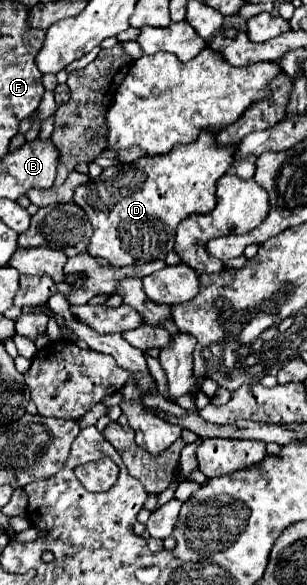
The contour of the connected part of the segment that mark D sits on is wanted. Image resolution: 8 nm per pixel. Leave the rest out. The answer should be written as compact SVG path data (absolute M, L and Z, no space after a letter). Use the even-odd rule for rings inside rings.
M202 131L198 141L190 145L176 145L166 155L106 167L98 179L78 187L74 203L86 211L94 227L88 253L106 259L114 267L166 259L174 249L178 223L188 215L210 213L216 207L216 181L232 165L234 147L218 147L214 137L212 131ZM132 175L146 177L136 179Z

